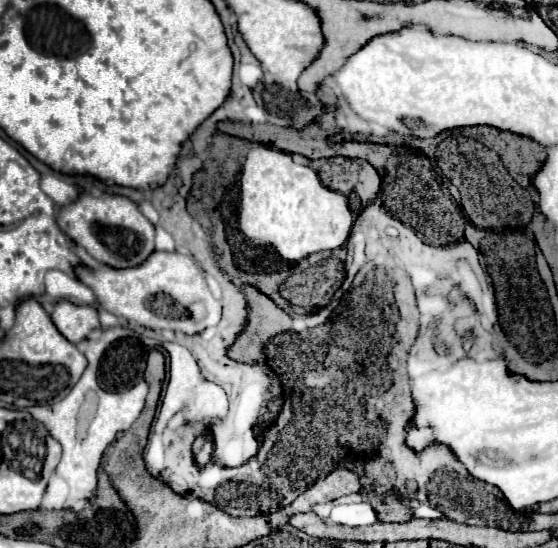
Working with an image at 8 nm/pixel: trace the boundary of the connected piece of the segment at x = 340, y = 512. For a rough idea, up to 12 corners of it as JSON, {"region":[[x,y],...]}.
{"region":[[372,502],[338,504],[330,520],[368,526],[380,520]]}

